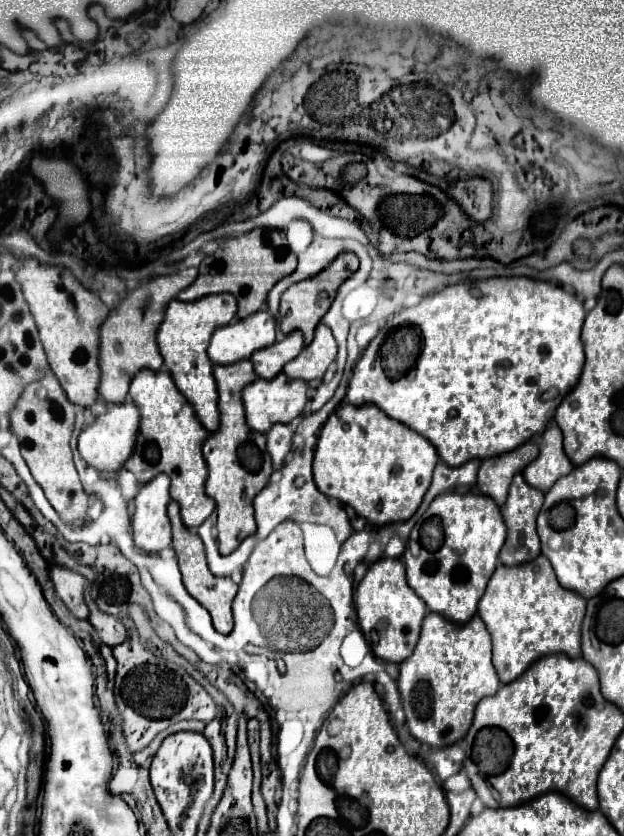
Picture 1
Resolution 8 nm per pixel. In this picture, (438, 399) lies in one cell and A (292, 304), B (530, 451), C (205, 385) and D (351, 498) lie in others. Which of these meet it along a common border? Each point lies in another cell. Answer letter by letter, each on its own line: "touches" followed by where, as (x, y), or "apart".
A: apart
B: touches (509, 450)
C: apart
D: touches (398, 422)

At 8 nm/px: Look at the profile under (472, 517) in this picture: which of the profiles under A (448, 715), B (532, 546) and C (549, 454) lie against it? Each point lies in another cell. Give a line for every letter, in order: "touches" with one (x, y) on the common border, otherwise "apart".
A: touches (451, 620)
B: touches (505, 534)
C: apart

